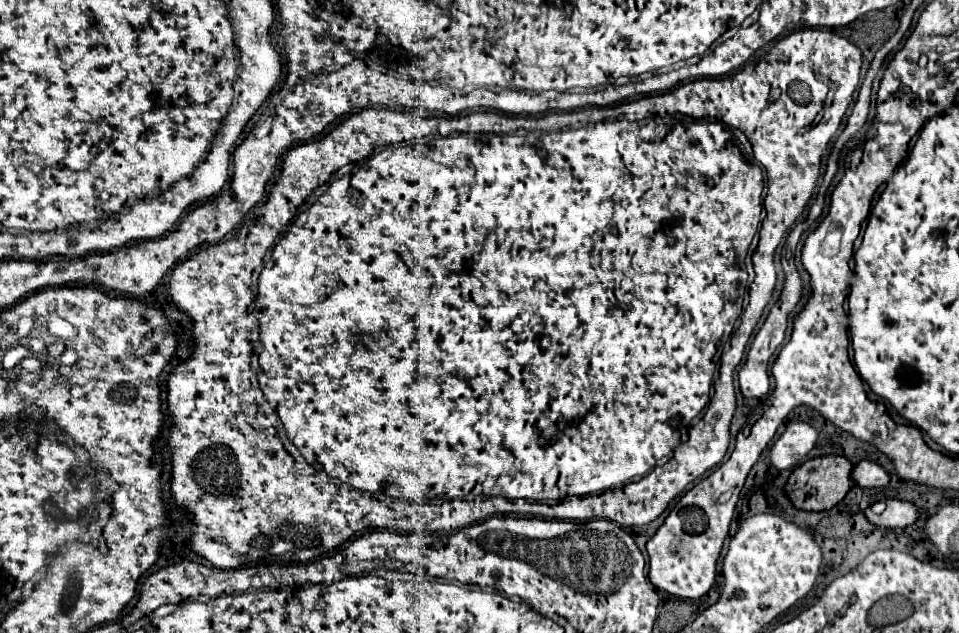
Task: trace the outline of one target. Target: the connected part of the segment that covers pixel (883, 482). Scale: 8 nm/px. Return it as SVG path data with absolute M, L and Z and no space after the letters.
M862 460L860 464L856 464L852 478L862 488L888 486L888 482L890 482L890 474L886 472L886 468L882 468L878 462L872 462L872 460Z

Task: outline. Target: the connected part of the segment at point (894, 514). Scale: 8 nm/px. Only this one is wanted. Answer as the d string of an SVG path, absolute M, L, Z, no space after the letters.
M886 500L886 510L882 514L874 514L872 510L866 510L866 518L882 528L906 528L918 520L918 506L908 500Z

